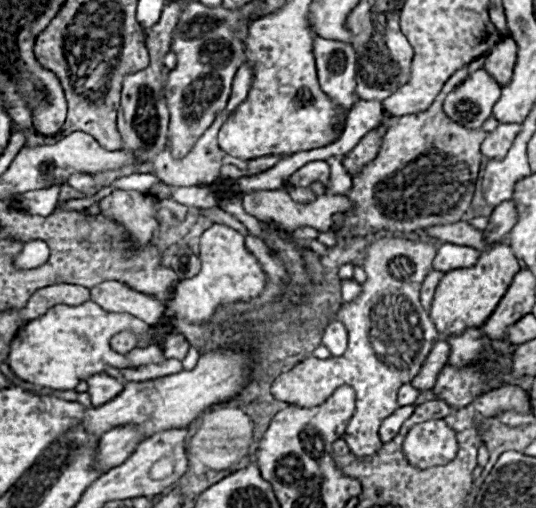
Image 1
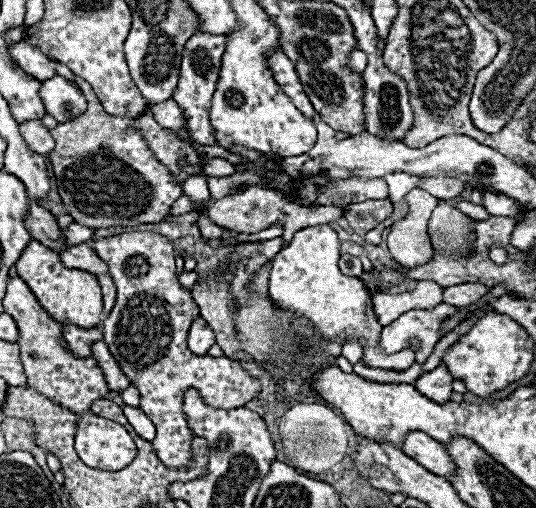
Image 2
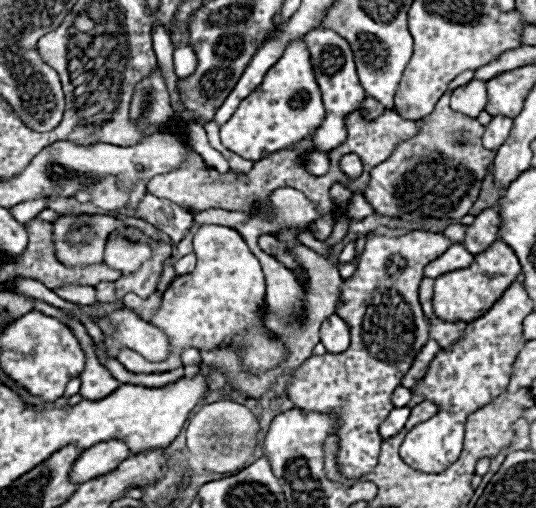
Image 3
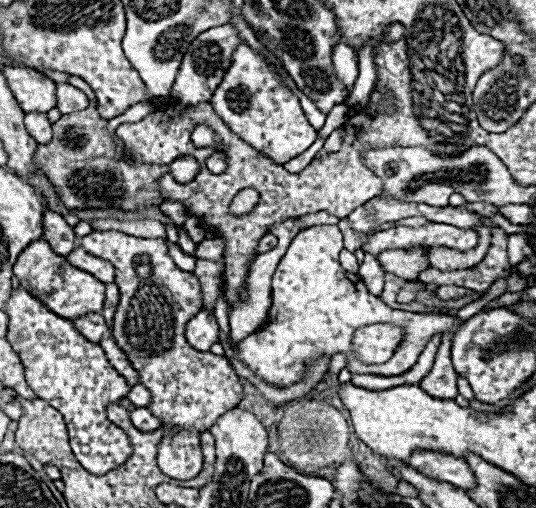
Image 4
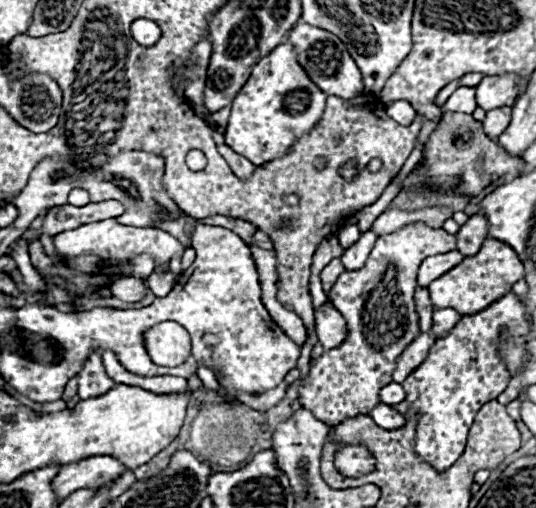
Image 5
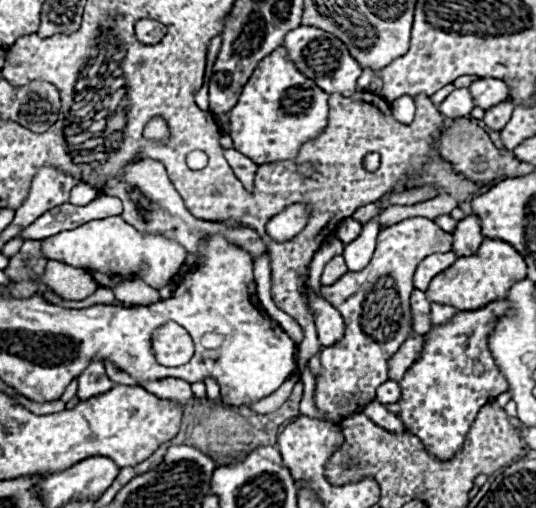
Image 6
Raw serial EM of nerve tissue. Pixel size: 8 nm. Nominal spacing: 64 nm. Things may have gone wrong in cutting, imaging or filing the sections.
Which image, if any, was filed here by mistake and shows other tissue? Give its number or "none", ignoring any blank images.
none

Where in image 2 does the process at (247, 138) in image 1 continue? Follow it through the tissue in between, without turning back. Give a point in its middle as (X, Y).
(247, 109)

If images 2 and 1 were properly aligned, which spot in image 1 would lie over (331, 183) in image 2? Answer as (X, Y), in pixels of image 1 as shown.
(204, 183)

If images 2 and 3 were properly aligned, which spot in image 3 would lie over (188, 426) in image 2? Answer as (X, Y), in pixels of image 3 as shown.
(347, 426)

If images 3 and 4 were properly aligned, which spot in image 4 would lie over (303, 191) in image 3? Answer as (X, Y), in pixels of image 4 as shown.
(232, 191)

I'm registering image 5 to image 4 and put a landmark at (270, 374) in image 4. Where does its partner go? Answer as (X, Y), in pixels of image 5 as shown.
(265, 374)

